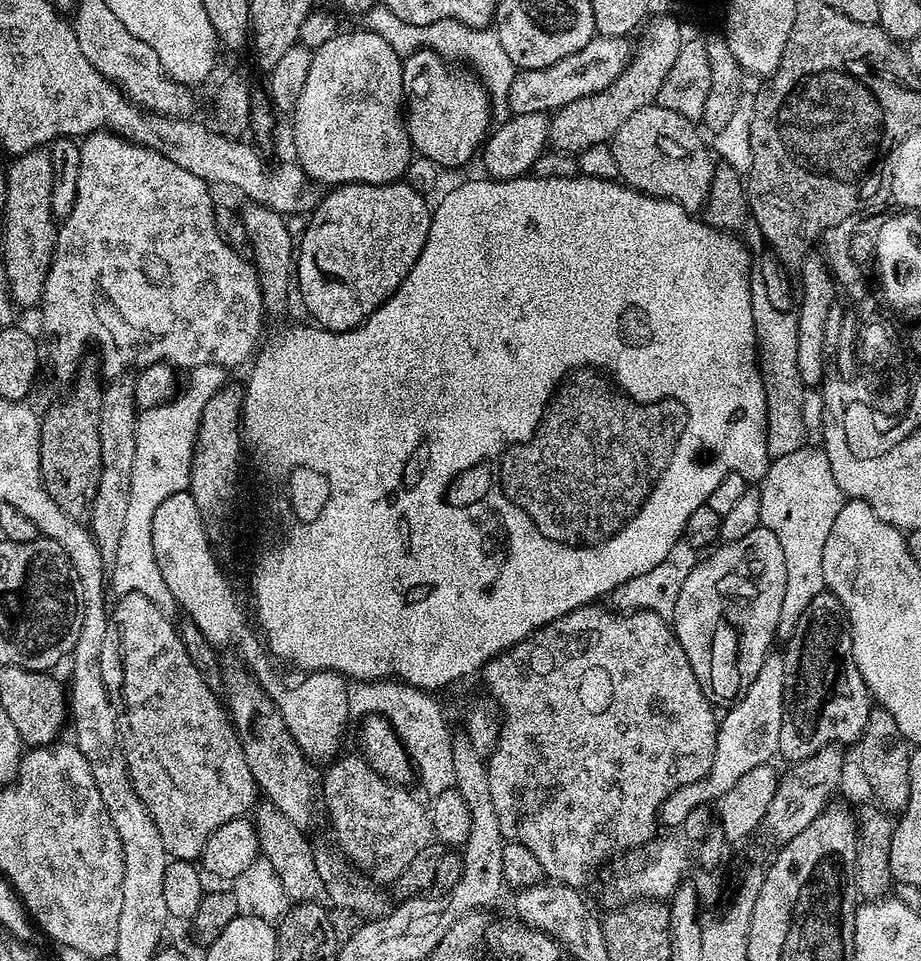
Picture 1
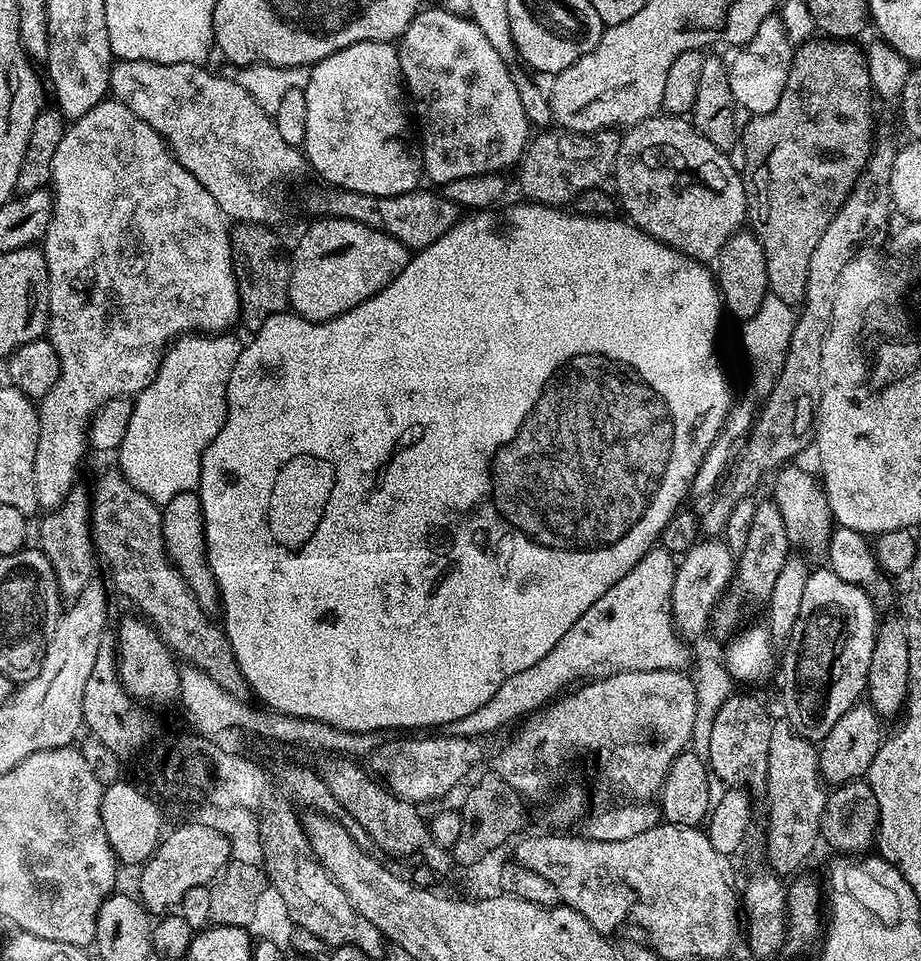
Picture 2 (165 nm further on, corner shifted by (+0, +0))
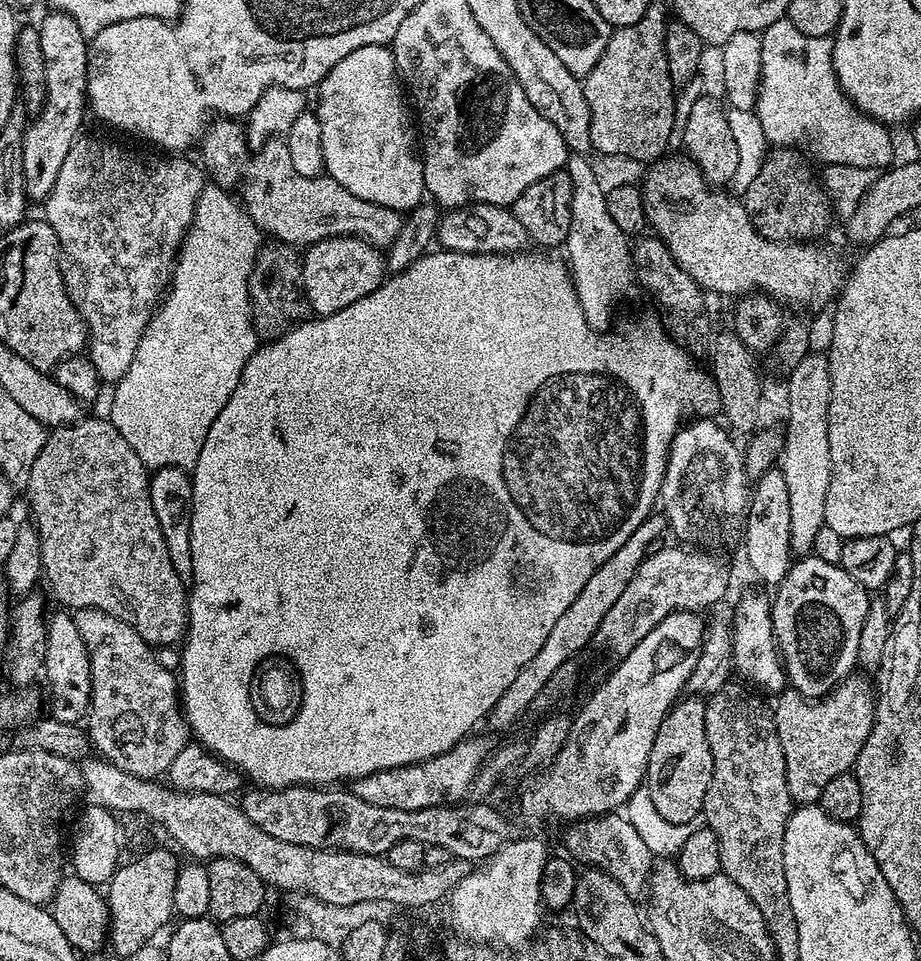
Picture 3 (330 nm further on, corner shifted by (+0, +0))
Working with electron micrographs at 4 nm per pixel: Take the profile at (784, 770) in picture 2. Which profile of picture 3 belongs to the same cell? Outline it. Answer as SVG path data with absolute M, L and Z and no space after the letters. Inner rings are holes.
M864 674L847 676L833 692L819 698L803 696L791 686L775 697L776 729L782 742L782 754L786 754L786 786L797 805L816 804L823 790L834 778L855 769L858 754L862 754L862 746L866 746L866 738L870 738L876 721L874 684L867 679L871 680Z

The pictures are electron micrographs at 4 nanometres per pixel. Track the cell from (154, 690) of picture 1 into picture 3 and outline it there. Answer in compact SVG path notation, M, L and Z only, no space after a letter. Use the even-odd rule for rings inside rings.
M56 610L56 612L47 617L48 622L48 637L46 638L46 658L44 659L44 670L42 673L43 679L48 679L48 700L46 696L46 708L49 708L51 719L58 722L66 722L67 724L80 724L88 715L88 707L92 704L92 675L90 674L90 658L88 657L88 651L86 650L86 642L82 642L82 634L78 634L76 629L75 619L67 611Z

